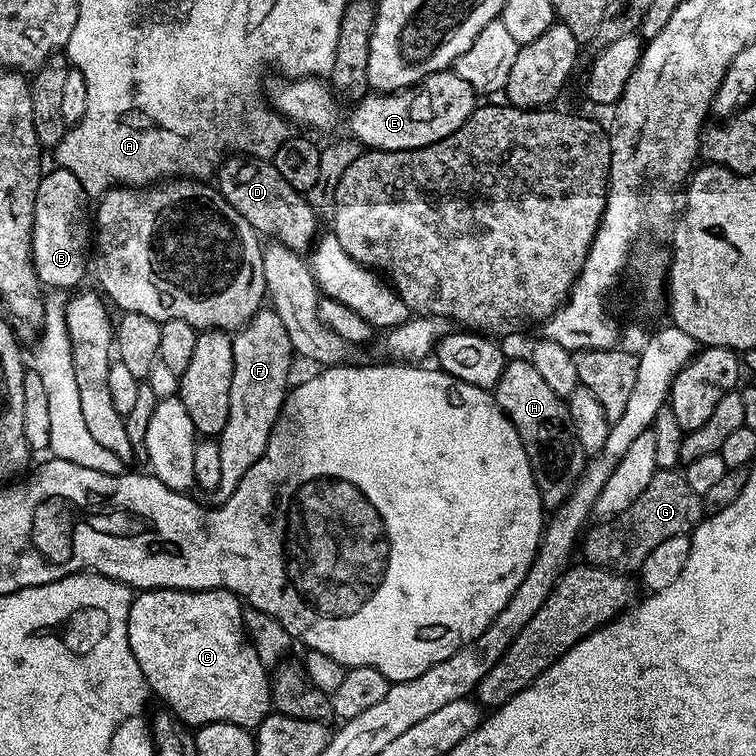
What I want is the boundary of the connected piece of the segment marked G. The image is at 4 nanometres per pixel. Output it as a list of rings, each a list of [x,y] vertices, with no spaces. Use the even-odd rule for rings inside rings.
[[[657,469],[654,478],[650,480],[649,486],[630,507],[614,517],[601,521],[600,525],[592,530],[590,528],[585,533],[582,540],[582,548],[584,544],[583,559],[598,568],[608,569],[620,575],[637,573],[642,562],[649,557],[655,546],[666,541],[667,538],[689,535],[703,518],[703,497],[700,497],[696,491],[691,489],[683,473],[677,469]]]

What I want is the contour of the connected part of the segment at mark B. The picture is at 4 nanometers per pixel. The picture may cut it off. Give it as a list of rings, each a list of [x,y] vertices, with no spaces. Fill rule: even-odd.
[[[54,168],[50,174],[45,173],[41,177],[35,198],[35,214],[32,217],[32,264],[41,285],[75,289],[78,286],[76,284],[83,278],[86,262],[88,260],[89,263],[90,260],[92,244],[92,220],[88,200],[88,193],[68,169]]]

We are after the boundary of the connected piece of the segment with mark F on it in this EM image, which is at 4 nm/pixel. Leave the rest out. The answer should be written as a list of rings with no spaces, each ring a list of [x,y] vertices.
[[[261,307],[247,324],[232,336],[234,378],[230,382],[230,414],[224,431],[218,437],[222,474],[219,487],[235,488],[244,472],[264,455],[272,428],[290,391],[288,371],[292,368],[294,351],[281,318],[271,307]]]

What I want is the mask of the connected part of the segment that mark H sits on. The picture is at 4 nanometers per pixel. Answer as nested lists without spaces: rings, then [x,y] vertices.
[[[509,359],[494,389],[494,399],[509,422],[518,430],[526,454],[532,463],[534,482],[540,491],[545,509],[555,510],[572,494],[573,486],[584,471],[586,453],[581,448],[567,403],[534,370],[531,359]]]

